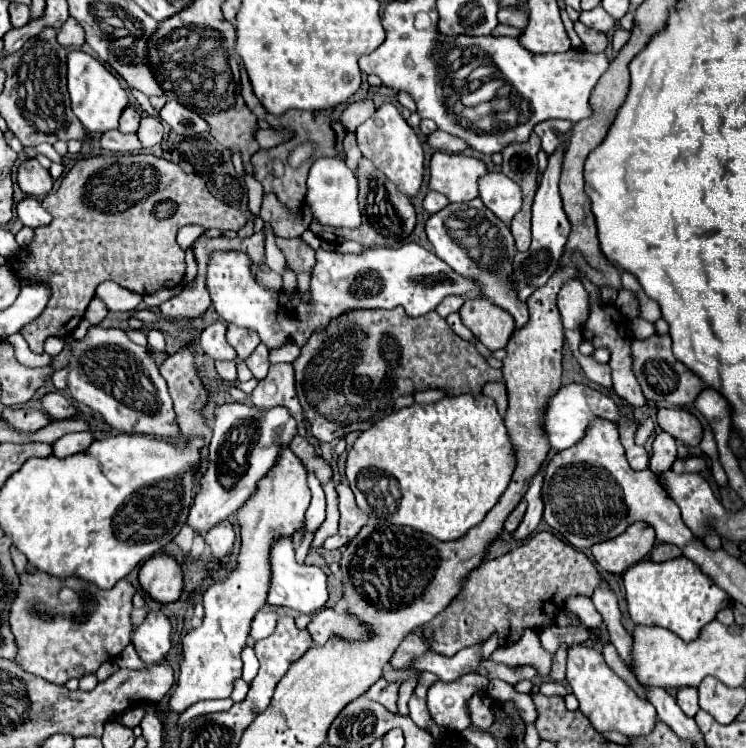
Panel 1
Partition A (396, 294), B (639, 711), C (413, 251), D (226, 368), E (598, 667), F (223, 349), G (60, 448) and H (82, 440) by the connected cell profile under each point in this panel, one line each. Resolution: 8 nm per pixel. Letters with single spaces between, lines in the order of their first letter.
A C
B E
D
F
G H

